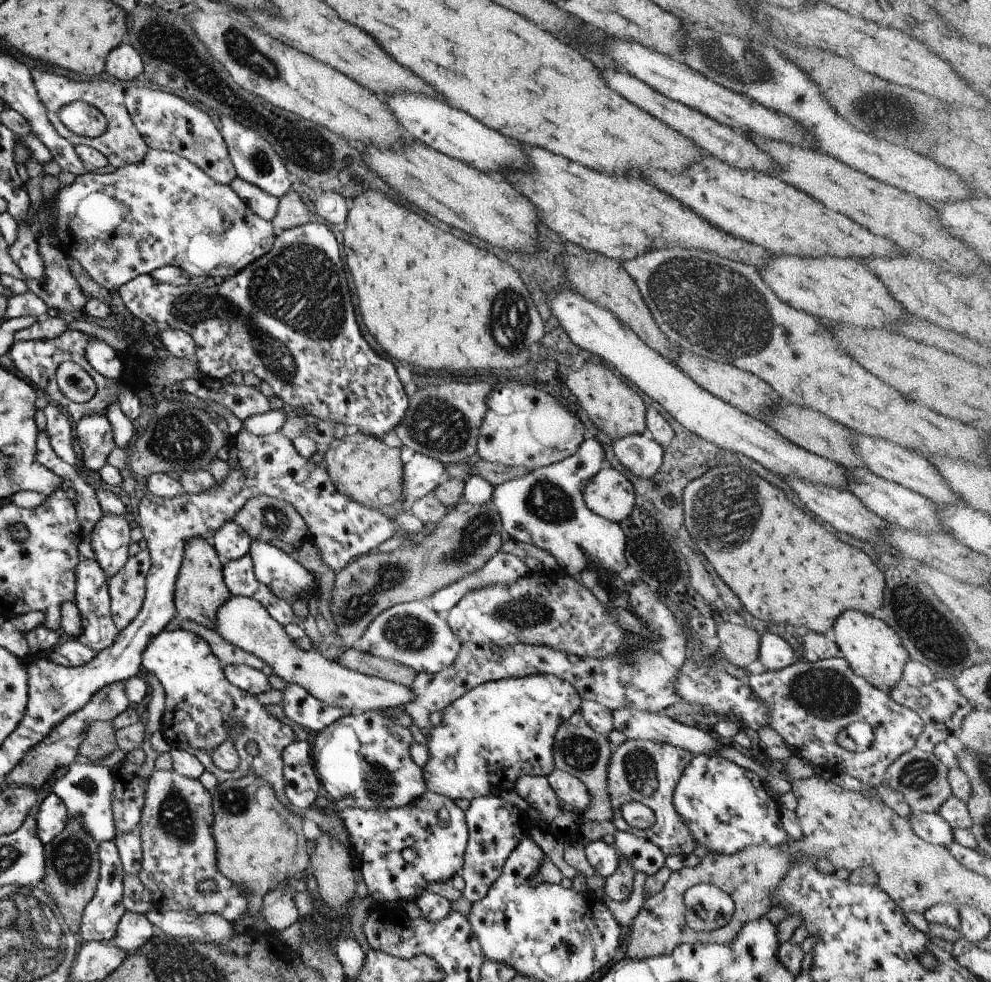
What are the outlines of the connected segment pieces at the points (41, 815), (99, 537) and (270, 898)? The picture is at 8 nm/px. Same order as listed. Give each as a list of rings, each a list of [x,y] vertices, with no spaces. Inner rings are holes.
[[[49,793],[37,808],[33,818],[35,834],[42,845],[49,843],[67,824],[68,815],[63,802]]]
[[[101,514],[88,535],[91,550],[107,579],[117,574],[128,558],[127,550],[132,525],[130,517]]]
[[[287,886],[273,888],[263,896],[259,917],[275,932],[285,930],[299,920],[299,914],[293,904],[294,894],[291,894],[289,889]]]

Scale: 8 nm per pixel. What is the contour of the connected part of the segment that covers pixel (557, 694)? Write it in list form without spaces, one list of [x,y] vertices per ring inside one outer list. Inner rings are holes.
[[[533,674],[530,676],[523,676],[518,678],[505,678],[495,681],[488,681],[482,683],[480,686],[465,692],[460,698],[453,700],[448,706],[445,706],[440,712],[441,722],[437,724],[429,732],[429,738],[427,738],[427,762],[423,764],[422,776],[426,787],[426,791],[430,791],[441,796],[453,800],[465,799],[471,801],[477,796],[487,796],[491,793],[491,790],[496,787],[498,790],[499,786],[513,786],[514,780],[517,780],[519,776],[547,776],[549,772],[554,770],[553,758],[551,756],[551,750],[553,750],[553,734],[557,731],[557,726],[565,721],[569,716],[578,712],[580,708],[580,698],[577,692],[573,689],[573,686],[561,680],[561,678],[555,678],[551,674]]]

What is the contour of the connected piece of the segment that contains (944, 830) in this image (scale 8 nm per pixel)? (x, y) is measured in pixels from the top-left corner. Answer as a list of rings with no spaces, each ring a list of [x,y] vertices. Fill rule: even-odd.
[[[911,812],[907,820],[911,830],[924,842],[946,849],[953,842],[952,829],[938,813]]]

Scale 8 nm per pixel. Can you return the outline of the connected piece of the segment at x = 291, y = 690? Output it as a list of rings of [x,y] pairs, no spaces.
[[[286,683],[281,690],[283,700],[279,702],[284,716],[301,728],[307,728],[307,732],[315,734],[325,726],[330,726],[335,720],[352,713],[347,708],[325,706],[310,696],[303,688],[295,684]]]

